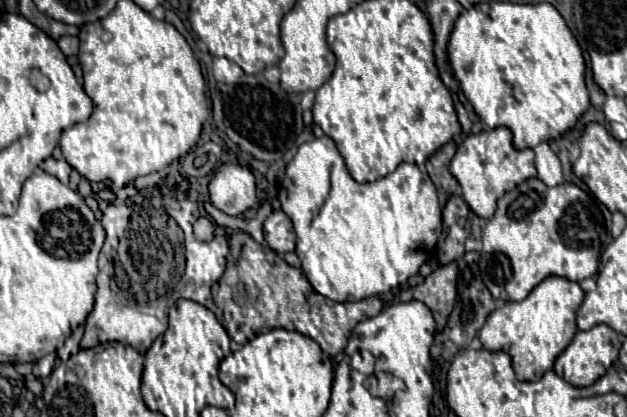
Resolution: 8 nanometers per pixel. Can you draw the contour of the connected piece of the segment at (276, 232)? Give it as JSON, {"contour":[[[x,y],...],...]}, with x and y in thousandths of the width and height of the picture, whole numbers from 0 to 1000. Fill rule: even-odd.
{"contour":[[[434,506],[431,520],[421,530],[421,573],[440,607],[469,602],[472,559],[466,549],[466,530],[453,506]]]}

